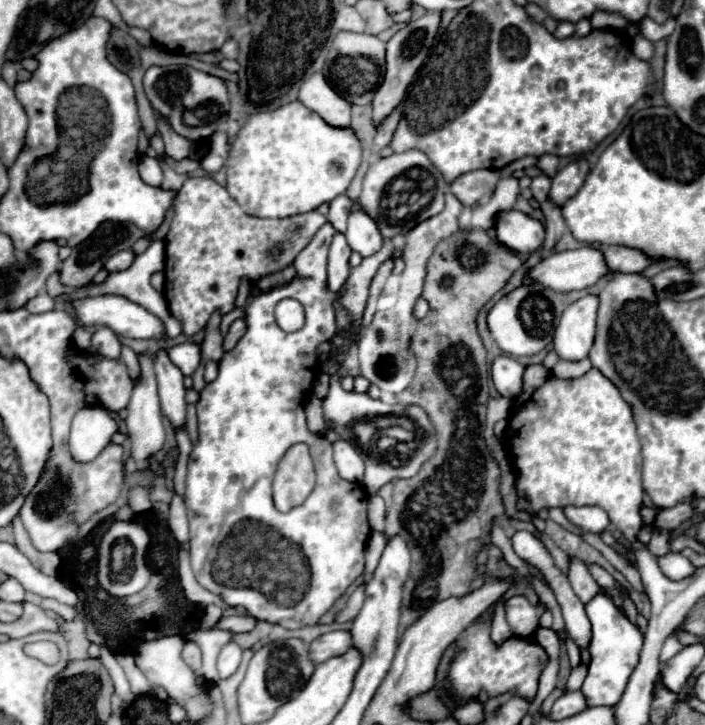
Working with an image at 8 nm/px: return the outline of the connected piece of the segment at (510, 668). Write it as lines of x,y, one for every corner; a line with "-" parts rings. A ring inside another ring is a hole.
471,624
459,638
459,650
449,664
449,686
463,698
475,698
481,690
489,696
499,696
507,690
515,690
515,694
533,698
537,692
537,678
547,662
547,654
543,648
531,640
513,638
503,646
495,646
489,638
489,624

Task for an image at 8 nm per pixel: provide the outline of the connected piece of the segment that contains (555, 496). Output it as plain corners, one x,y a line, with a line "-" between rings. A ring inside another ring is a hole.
529,364
523,372
521,394
513,400
513,414
503,444
513,458
517,472
515,492
517,508
535,516
543,508
563,506
599,506
623,534
637,534
643,526
639,506
643,502
641,486
641,444
635,430
631,406
619,396
619,388
611,384
597,368
573,380
559,380
543,364

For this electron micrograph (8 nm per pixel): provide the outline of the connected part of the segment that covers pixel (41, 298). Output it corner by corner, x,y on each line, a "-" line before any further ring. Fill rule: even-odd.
41,292
39,296
31,298
31,300
25,304
25,308
27,308
31,314
41,314
41,312
53,310
55,306
57,306
57,304
55,304
55,300
53,300
47,292

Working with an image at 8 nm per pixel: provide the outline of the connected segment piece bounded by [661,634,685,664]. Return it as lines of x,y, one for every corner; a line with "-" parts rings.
671,634
671,636
669,636
667,640
665,640
665,644
663,644
663,652
661,652
661,662
665,664
665,662
667,662
667,660
669,660
671,656
675,656
677,652
681,652
683,648
685,648
685,644
683,644
683,642
681,642
681,640
677,638
677,636
673,636
673,634

